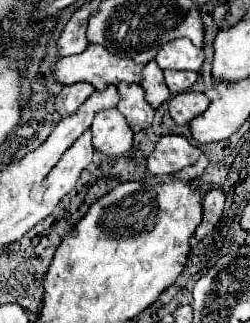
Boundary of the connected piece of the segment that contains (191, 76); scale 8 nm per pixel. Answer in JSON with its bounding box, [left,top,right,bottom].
[163,71,197,95]

